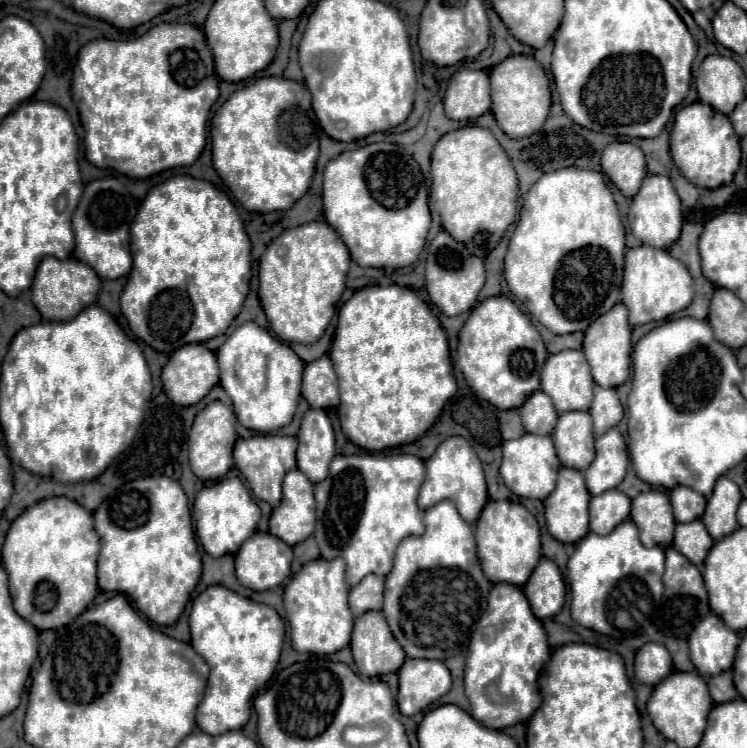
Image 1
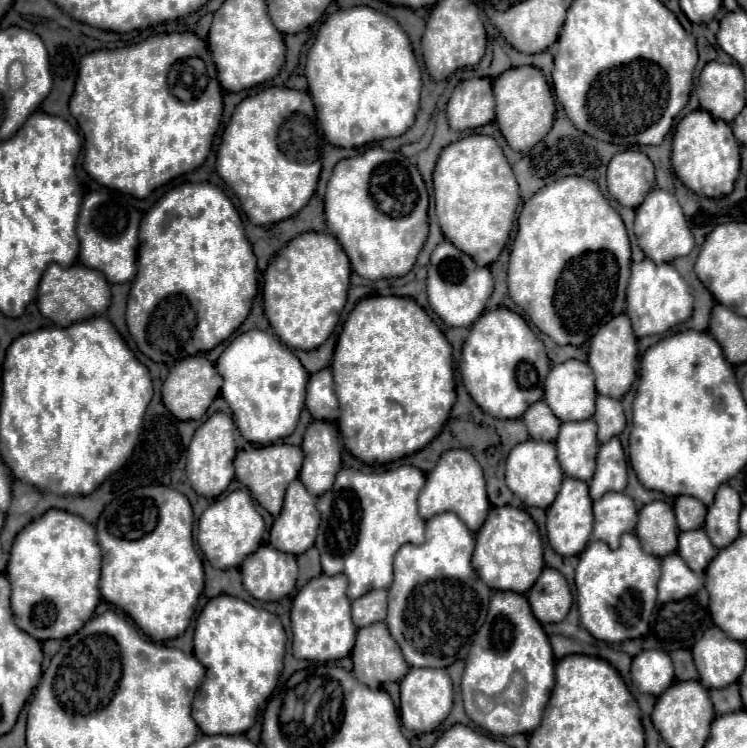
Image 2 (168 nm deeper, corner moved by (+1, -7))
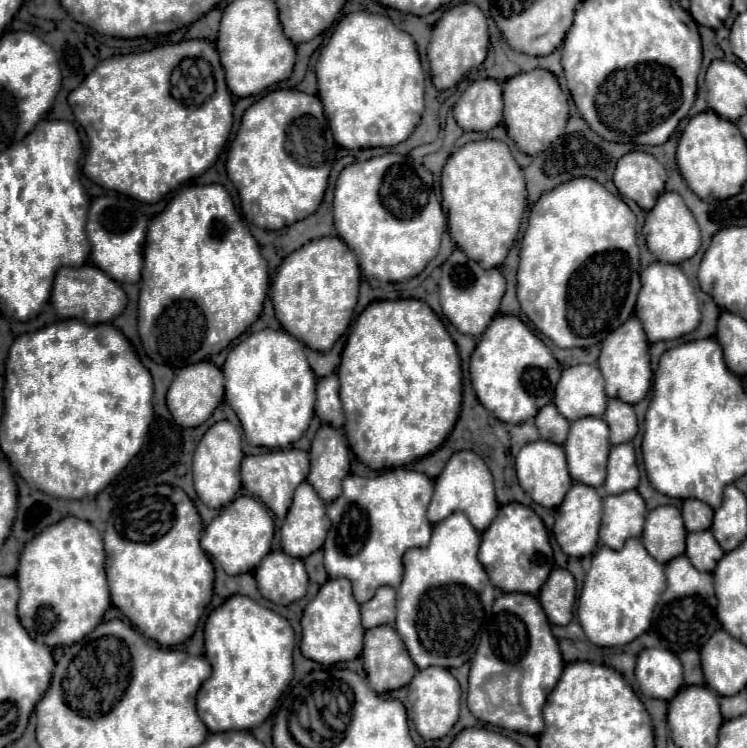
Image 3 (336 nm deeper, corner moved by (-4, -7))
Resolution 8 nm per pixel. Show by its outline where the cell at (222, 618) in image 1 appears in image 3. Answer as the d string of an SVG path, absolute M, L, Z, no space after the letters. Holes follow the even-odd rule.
M231 596L217 610L213 610L205 624L205 658L213 666L213 674L203 682L197 694L197 712L207 728L211 732L221 732L261 726L293 678L293 648L295 632L291 624L281 614L259 606L247 596Z

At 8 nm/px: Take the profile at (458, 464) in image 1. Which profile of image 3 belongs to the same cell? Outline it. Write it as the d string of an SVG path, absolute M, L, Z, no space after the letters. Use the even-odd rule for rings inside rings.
M455 452L449 462L445 464L445 470L435 478L435 494L427 510L427 518L431 524L437 524L445 520L453 512L463 512L475 526L477 532L483 532L489 522L493 522L499 502L495 498L495 488L493 488L493 476L485 462L475 454L475 452ZM441 476L441 482L439 482Z

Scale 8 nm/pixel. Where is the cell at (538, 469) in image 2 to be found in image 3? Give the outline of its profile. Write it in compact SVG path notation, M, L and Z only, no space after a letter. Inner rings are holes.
M537 440L537 442L525 444L521 448L521 452L517 454L515 468L517 468L517 480L519 480L521 488L537 504L541 504L545 508L557 508L563 502L569 486L573 484L573 480L571 480L571 476L567 472L567 466L565 466L565 450L563 450L563 446L553 444L553 442Z

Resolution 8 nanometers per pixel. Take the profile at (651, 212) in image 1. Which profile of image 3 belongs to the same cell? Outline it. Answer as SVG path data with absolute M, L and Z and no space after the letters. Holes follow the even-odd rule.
M665 192L653 206L653 210L647 214L643 236L647 240L647 248L659 262L669 264L681 264L683 260L689 260L701 246L701 232L699 226L691 214L691 210L685 206L683 198L677 192Z

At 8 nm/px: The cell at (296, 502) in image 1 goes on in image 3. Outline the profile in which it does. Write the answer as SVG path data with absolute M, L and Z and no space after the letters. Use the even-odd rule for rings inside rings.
M301 482L281 526L283 552L303 560L323 546L327 530L329 518L325 514L325 502L321 502L309 482Z

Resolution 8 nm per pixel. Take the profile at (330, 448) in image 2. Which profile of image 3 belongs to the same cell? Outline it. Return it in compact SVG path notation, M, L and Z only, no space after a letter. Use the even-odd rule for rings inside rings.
M323 424L309 450L311 472L307 482L321 494L325 502L333 502L341 494L341 480L349 474L349 444L341 428Z

